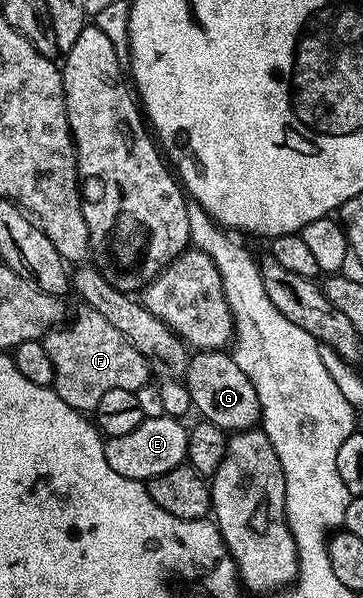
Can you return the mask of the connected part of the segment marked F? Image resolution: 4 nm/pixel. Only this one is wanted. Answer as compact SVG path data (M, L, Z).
M89 308L71 317L66 325L55 328L41 339L41 344L48 352L48 360L54 365L53 389L73 410L83 412L93 411L100 404L104 392L112 392L112 388L121 390L138 391L141 386L149 383L152 371L140 352L131 344L124 335L100 312Z

